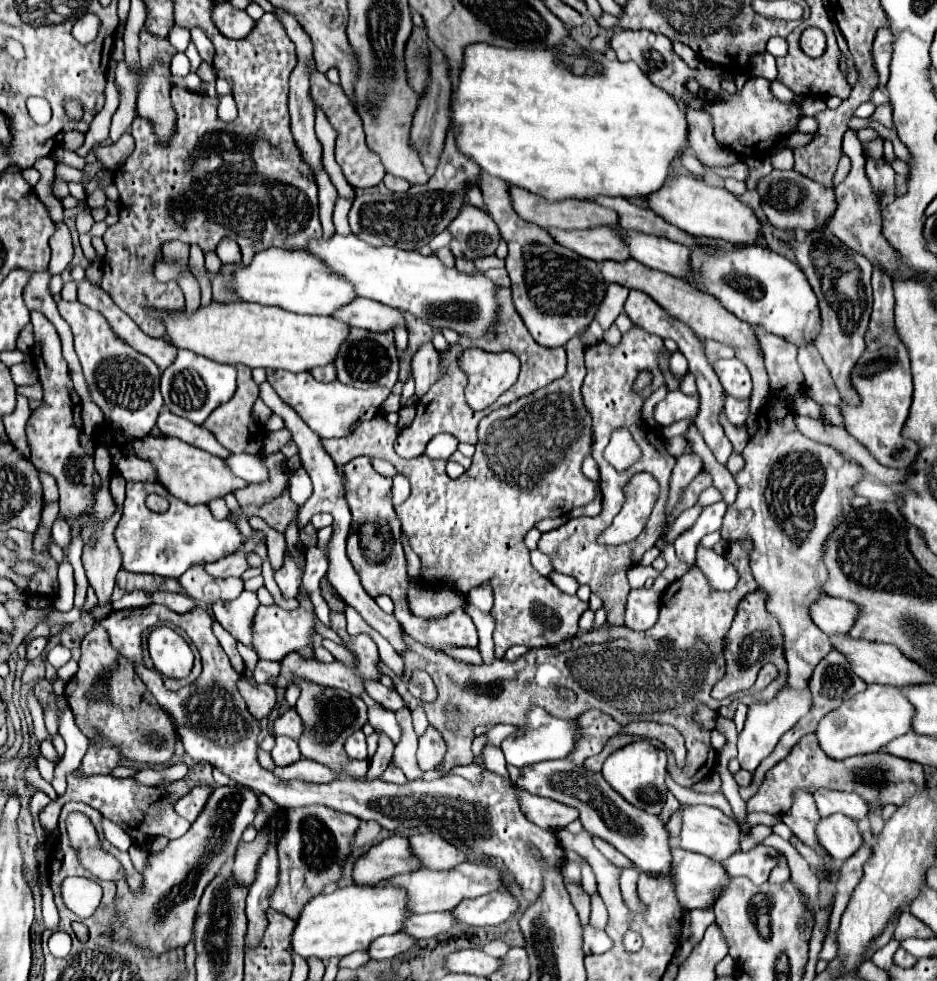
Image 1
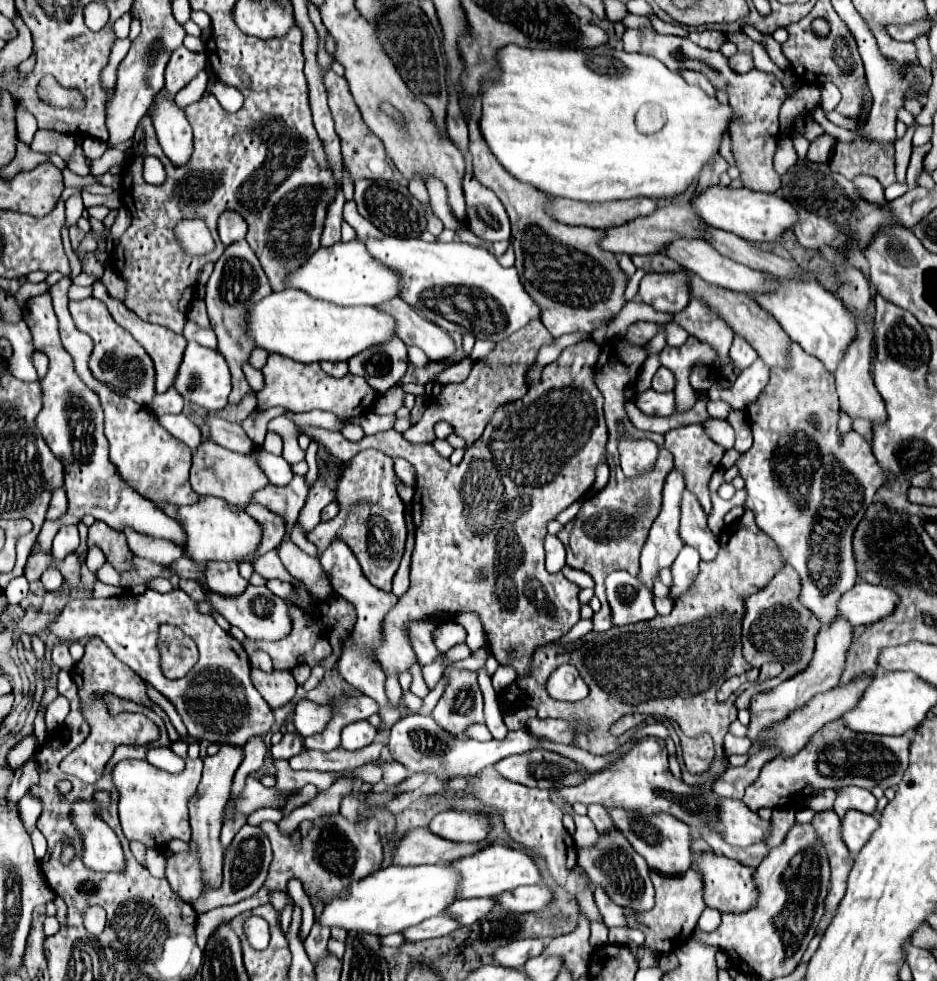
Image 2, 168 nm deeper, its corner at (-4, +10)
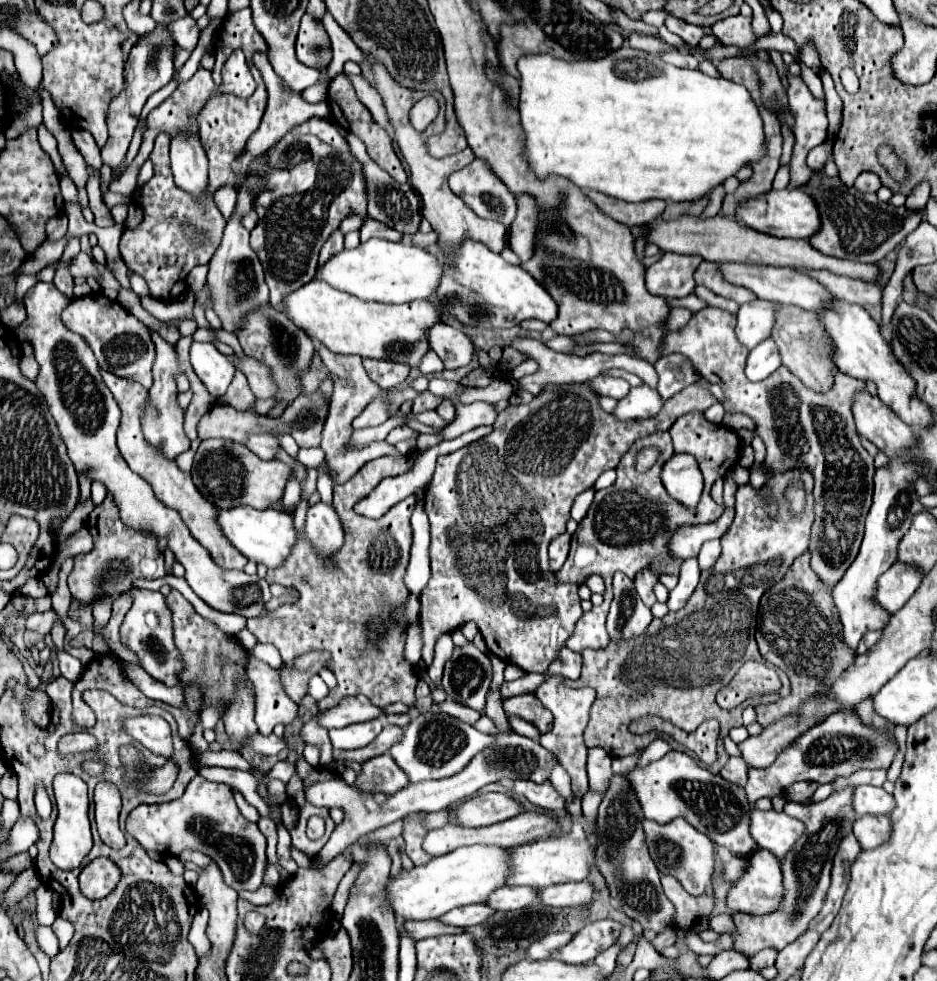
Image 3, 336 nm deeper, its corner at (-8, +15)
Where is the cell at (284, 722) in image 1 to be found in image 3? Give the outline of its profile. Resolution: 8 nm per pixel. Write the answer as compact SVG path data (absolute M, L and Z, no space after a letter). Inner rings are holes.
M356 695L356 697L344 697L332 709L318 711L314 719L320 727L334 729L334 727L346 727L352 723L362 723L380 715L382 715L380 707L374 707L364 695Z

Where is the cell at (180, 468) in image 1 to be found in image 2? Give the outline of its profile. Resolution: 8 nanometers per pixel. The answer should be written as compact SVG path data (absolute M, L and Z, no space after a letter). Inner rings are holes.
M208 440L208 442L202 442L198 446L198 452L192 458L190 484L192 484L192 490L198 496L216 496L216 498L222 498L230 504L246 506L246 504L252 502L252 494L256 490L262 490L270 482L268 482L266 474L260 470L260 466L256 466L254 456L244 456L244 454L230 452L222 446L218 446L216 442Z

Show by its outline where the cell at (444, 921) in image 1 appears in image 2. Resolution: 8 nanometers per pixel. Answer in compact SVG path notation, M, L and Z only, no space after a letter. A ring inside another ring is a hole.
M462 898L462 900L456 900L446 910L446 914L454 916L462 926L468 926L480 920L484 914L488 914L496 906L498 906L496 898Z

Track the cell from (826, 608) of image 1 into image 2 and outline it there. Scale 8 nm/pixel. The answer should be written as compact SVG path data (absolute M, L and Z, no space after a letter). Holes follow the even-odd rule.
M856 582L856 586L840 598L838 612L852 626L866 626L892 614L892 608L896 608L898 600L900 598L896 592L888 590L886 586Z

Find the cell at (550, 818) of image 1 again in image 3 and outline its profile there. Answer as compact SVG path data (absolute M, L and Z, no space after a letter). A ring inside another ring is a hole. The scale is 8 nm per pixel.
M670 751L668 755L648 763L646 767L632 769L626 775L626 779L646 819L668 823L676 817L684 817L690 825L708 835L714 843L726 847L728 851L740 857L750 857L758 849L758 845L752 841L748 833L750 803L746 801L744 789L728 783L720 775L712 775L686 753Z

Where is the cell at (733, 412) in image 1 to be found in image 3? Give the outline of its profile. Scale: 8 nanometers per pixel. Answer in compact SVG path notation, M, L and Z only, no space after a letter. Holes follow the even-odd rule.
M768 339L768 341L762 341L756 349L750 351L744 373L750 381L762 381L768 375L772 375L780 365L782 363L780 363L778 349L776 349L774 341Z

